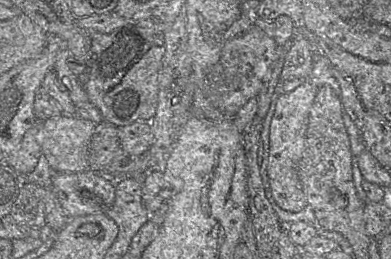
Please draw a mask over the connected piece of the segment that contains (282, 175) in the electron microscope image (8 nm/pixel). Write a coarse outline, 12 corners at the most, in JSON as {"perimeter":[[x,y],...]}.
{"perimeter":[[317,89],[279,96],[267,165],[278,205],[301,211],[297,173]]}

